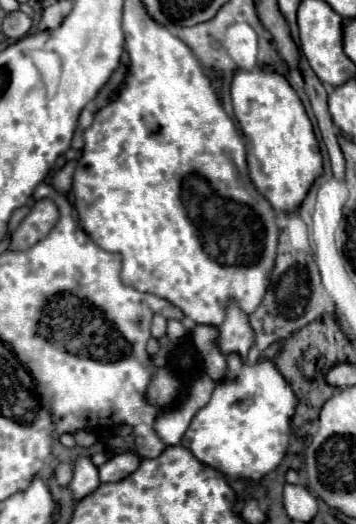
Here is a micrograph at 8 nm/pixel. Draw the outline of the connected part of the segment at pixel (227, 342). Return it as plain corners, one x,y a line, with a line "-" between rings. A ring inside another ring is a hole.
235,304
229,306
225,324
219,326
219,332
221,332
219,334
219,348
223,350
223,354
237,352
237,354
241,354
241,358
247,358
255,336
253,336
247,316

